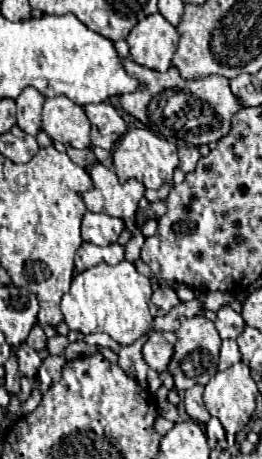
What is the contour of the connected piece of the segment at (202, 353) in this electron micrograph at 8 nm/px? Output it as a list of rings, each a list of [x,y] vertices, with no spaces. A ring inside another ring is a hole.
[[[198,314],[194,318],[186,318],[182,326],[176,332],[178,340],[174,346],[174,356],[168,364],[168,372],[174,378],[174,384],[178,392],[184,392],[192,388],[194,384],[206,386],[208,380],[218,372],[218,352],[220,352],[220,334],[214,328],[214,322],[210,322],[204,314]]]

